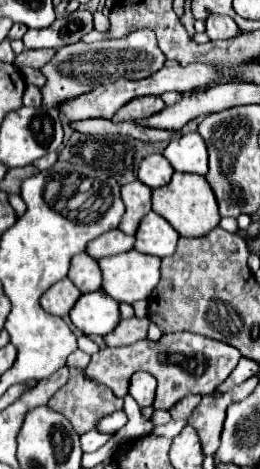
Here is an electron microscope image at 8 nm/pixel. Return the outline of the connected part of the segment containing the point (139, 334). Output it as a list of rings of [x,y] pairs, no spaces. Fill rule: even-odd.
[[[138,318],[120,320],[120,324],[110,334],[104,336],[104,342],[106,346],[128,346],[138,340],[144,340],[148,324],[150,324],[148,320],[138,320]]]

